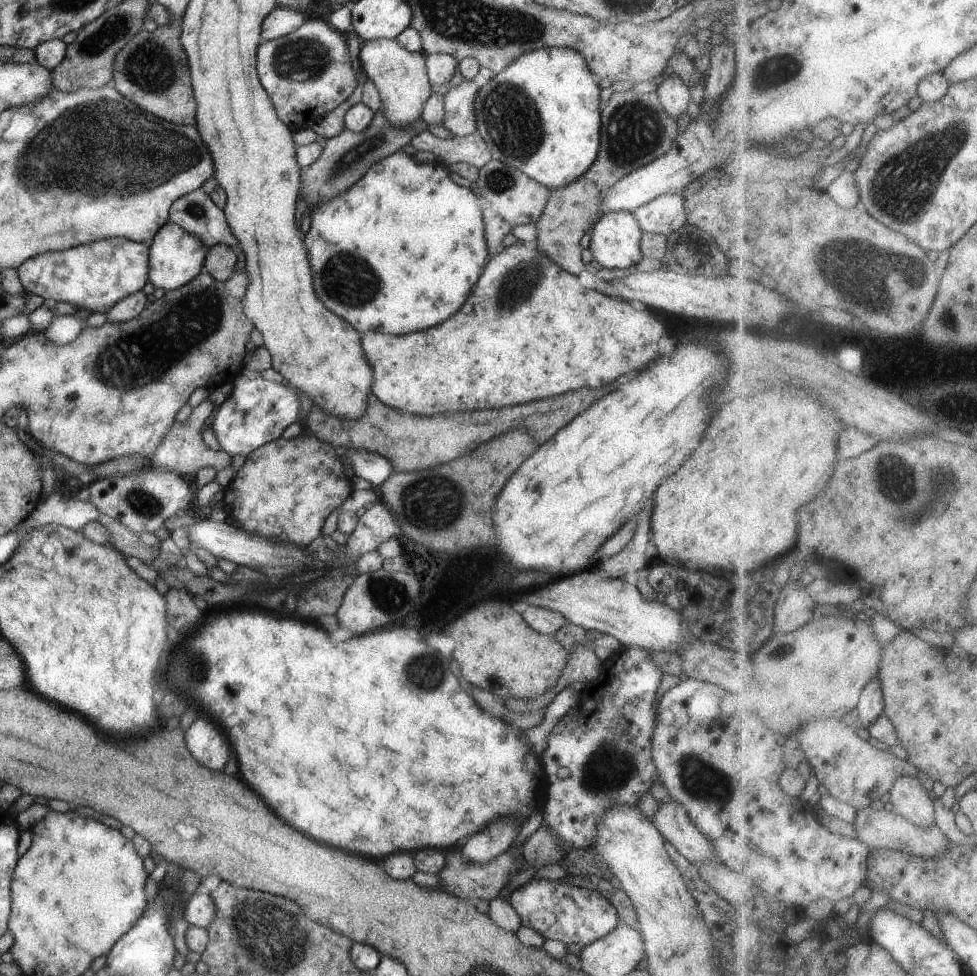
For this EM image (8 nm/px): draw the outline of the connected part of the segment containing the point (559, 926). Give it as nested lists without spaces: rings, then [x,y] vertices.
[[[532,879],[511,894],[511,905],[521,918],[521,924],[532,928],[545,939],[560,940],[569,944],[589,945],[606,936],[619,924],[617,910],[598,891],[568,884],[564,879]]]

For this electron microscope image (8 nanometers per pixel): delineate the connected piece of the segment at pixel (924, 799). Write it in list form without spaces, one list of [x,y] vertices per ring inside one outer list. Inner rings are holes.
[[[916,775],[901,776],[890,793],[897,812],[921,827],[938,825],[935,800]]]

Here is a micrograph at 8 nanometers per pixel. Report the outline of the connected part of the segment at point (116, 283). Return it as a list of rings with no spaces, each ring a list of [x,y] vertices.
[[[122,237],[100,239],[60,252],[45,252],[25,260],[18,268],[18,278],[28,294],[42,296],[45,301],[71,302],[95,312],[106,313],[116,302],[141,291],[149,281],[149,247]]]

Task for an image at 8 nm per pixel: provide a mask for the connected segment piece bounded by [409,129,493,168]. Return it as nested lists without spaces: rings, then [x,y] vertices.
[[[426,129],[414,136],[409,143],[417,151],[432,152],[436,161],[445,166],[452,163],[468,163],[476,168],[482,168],[493,158],[489,146],[477,132],[465,137],[440,139]]]

